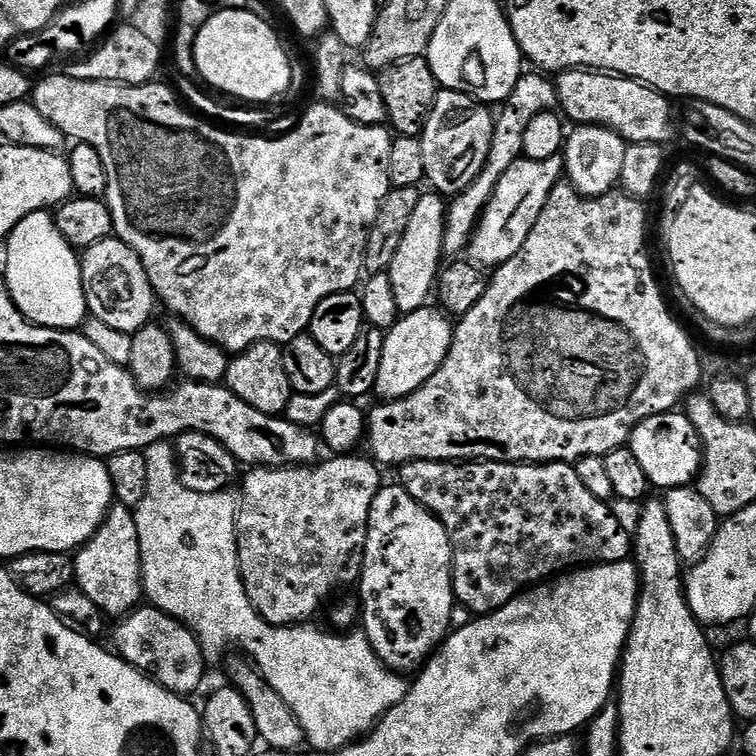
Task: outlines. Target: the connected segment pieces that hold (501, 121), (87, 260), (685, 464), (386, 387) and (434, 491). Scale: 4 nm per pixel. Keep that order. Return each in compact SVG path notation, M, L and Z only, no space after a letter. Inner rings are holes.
M532 70L529 76L528 73L521 75L520 81L514 86L514 90L510 90L510 94L505 98L503 104L499 105L498 115L494 120L490 154L482 174L470 186L466 186L466 190L462 190L458 195L451 197L448 204L446 234L444 235L445 257L456 258L467 253L472 235L476 233L476 227L480 224L480 215L486 210L486 206L502 178L505 167L524 156L522 137L526 135L530 121L533 118L538 118L538 114L553 111L557 107L555 83L551 79L547 80L547 78L549 79L547 75L536 70Z
M109 238L83 249L80 269L91 319L106 322L110 330L129 334L142 330L153 319L152 307L157 307L158 297L152 291L140 255L128 244L119 238Z
M673 410L651 416L633 429L628 446L653 487L658 486L660 490L687 487L699 477L703 448L697 428L690 422L687 413Z
M429 306L419 308L413 312L403 313L400 321L393 328L387 329L384 345L382 346L382 366L378 366L378 382L374 389L375 395L380 395L379 399L384 402L400 400L403 396L408 396L414 390L422 387L442 366L442 362L452 345L453 331L453 321L439 307Z
M415 460L399 469L399 483L419 502L427 512L434 513L442 522L446 534L452 543L452 592L456 596L456 604L466 607L473 614L496 612L509 604L521 592L569 570L575 570L593 564L613 564L629 559L634 552L634 540L629 532L618 526L618 518L614 518L611 507L605 501L594 498L586 486L582 486L582 478L578 478L575 467L571 463L563 464L499 464L493 460L483 462L441 462L438 460Z

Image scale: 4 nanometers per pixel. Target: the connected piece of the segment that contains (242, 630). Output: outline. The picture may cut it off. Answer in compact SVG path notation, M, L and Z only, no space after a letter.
M171 443L151 444L146 449L146 455L150 466L148 493L139 508L135 509L135 514L142 546L144 595L147 603L162 609L175 620L182 621L202 642L216 640L217 646L224 648L228 640L237 640L244 647L241 648L243 655L256 665L266 682L278 690L278 694L282 694L282 702L294 710L298 722L302 722L307 743L313 744L318 751L335 754L339 748L346 748L367 737L379 723L380 717L404 700L410 687L409 681L391 668L385 668L363 631L337 634L335 631L319 632L316 628L275 628L267 624L254 610L242 582L236 549L237 497L231 496L228 490L191 492L180 478L177 454Z

